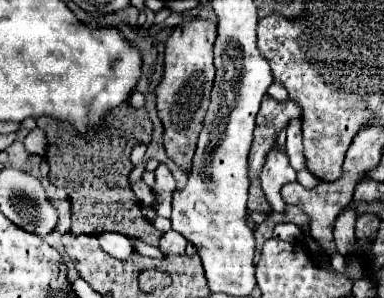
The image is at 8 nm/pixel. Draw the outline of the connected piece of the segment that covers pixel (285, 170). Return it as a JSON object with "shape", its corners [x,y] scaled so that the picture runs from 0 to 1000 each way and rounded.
{"shape":[[[706,497],[695,517],[695,544],[680,577],[680,624],[685,644],[716,711],[742,711],[742,678],[727,651],[732,624],[747,611],[768,611],[773,577],[758,564],[753,530],[737,497]]]}

